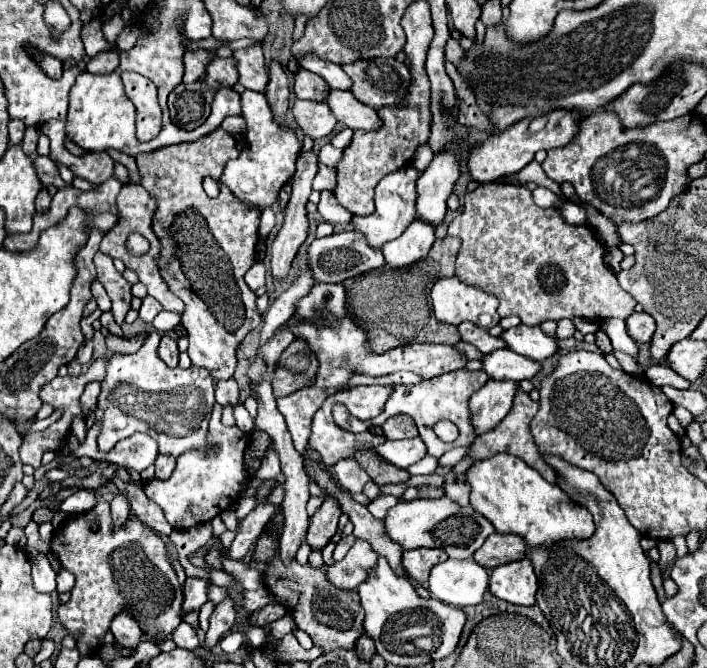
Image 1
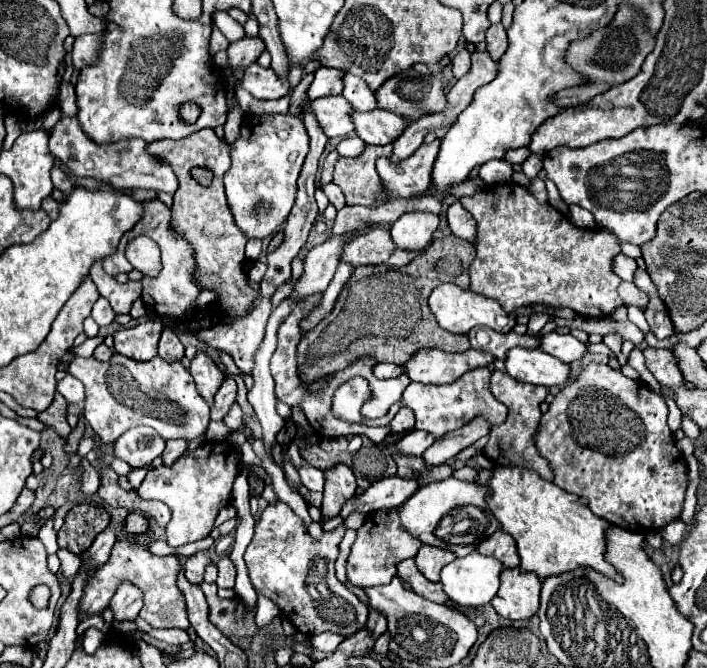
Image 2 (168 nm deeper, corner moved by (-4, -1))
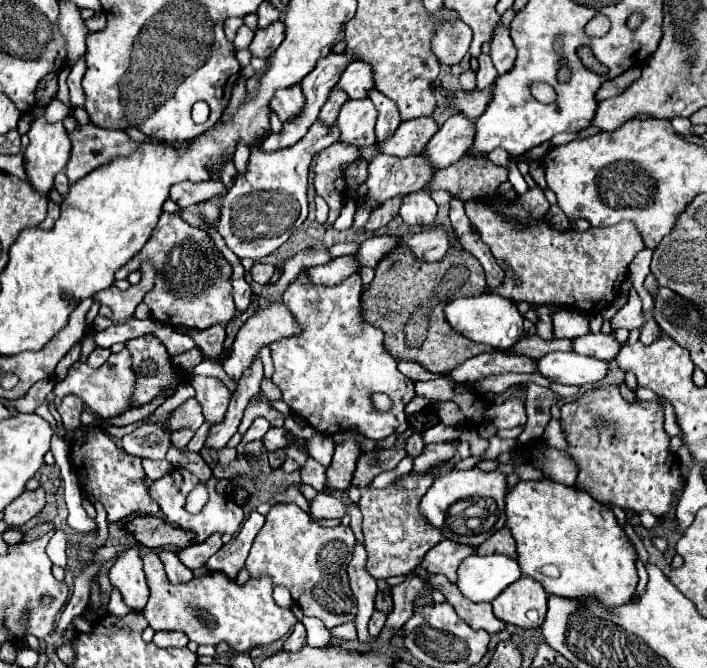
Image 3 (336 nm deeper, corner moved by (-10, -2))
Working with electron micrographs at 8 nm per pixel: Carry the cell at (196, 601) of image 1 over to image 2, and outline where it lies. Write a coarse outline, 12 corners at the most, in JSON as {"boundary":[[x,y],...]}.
{"boundary":[[207,549],[187,557],[185,577],[195,585],[203,583],[203,571],[209,563]]}

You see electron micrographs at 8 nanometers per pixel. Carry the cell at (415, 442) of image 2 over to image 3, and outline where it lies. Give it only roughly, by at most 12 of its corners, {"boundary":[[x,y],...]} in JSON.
{"boundary":[[437,424],[423,432],[423,442],[457,440],[459,428]]}

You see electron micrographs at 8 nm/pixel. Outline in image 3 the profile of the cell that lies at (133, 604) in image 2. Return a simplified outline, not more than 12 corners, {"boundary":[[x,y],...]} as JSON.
{"boundary":[[137,548],[119,554],[109,578],[123,602],[141,612],[149,600]]}

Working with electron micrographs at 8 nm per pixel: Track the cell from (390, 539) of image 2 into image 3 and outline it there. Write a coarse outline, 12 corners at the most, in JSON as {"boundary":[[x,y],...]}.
{"boundary":[[401,476],[363,490],[365,568],[411,574],[441,532],[417,506],[433,478]]}

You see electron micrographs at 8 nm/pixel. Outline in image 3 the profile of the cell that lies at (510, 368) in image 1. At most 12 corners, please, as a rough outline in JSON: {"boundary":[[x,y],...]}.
{"boundary":[[551,352],[537,372],[557,384],[597,384],[607,362]]}

